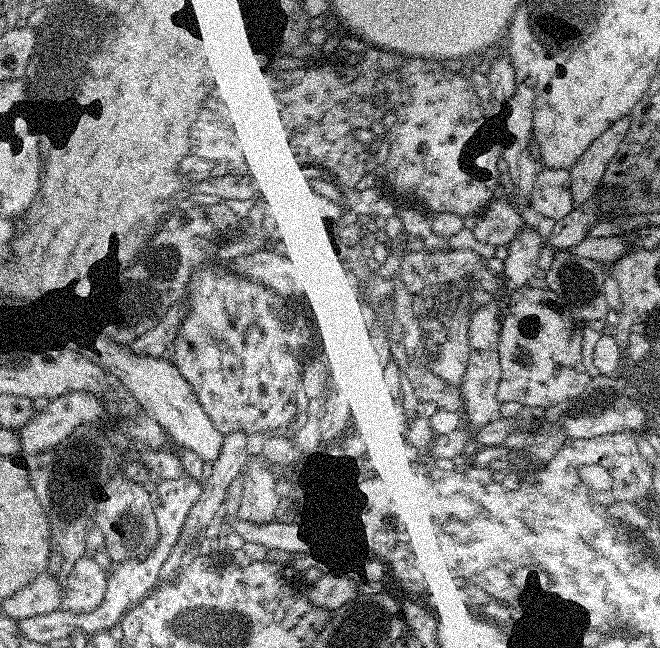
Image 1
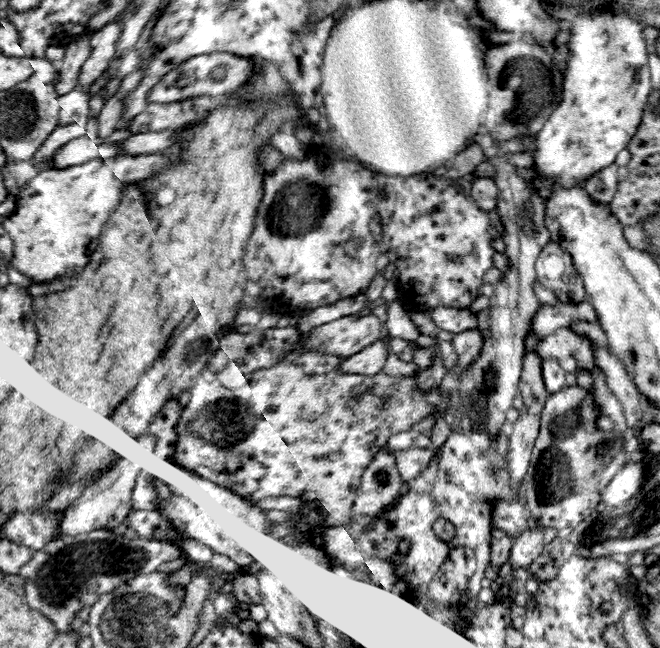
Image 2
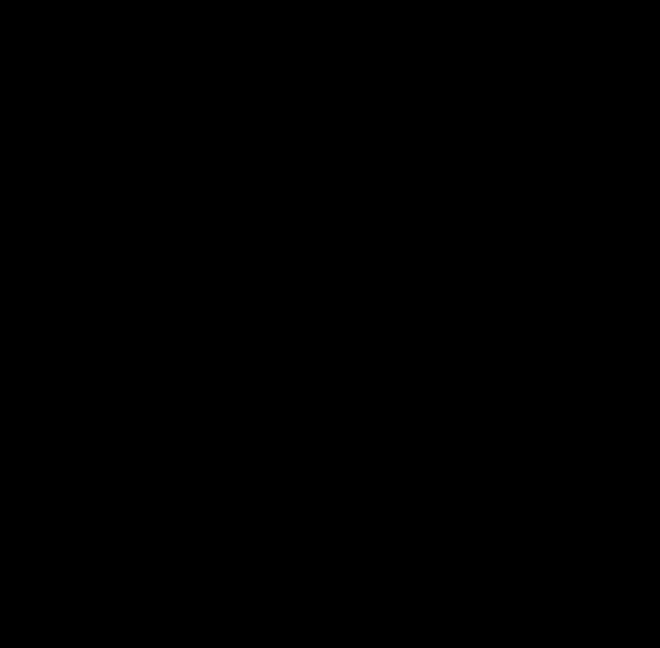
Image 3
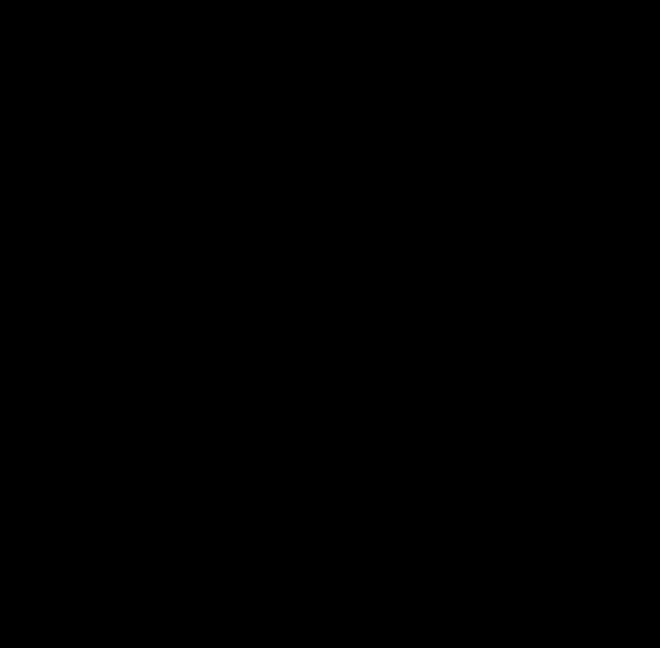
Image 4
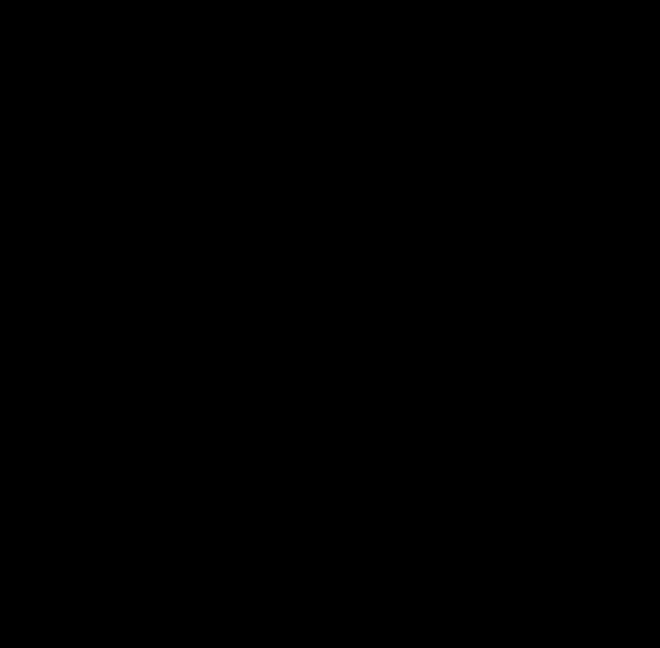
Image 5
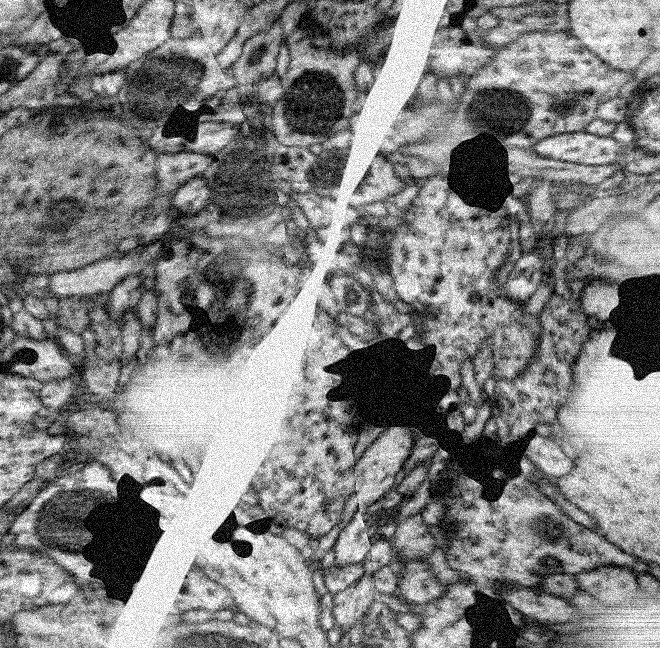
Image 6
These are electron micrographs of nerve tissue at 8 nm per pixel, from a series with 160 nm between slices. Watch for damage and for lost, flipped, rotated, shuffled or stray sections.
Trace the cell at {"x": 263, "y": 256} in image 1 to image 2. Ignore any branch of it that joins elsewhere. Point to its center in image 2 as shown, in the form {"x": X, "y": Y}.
{"x": 370, "y": 360}

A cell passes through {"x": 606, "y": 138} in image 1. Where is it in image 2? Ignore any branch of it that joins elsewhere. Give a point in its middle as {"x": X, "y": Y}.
{"x": 601, "y": 185}

